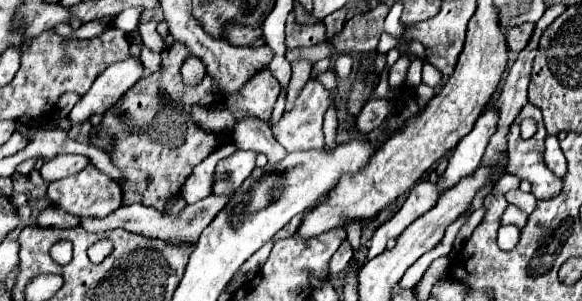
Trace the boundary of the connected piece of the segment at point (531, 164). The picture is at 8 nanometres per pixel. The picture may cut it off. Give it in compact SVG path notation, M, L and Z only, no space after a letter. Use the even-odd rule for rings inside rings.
M525 104L521 108L521 112L517 114L517 118L513 120L511 128L509 128L509 136L507 136L507 148L509 148L509 174L517 174L519 178L527 178L531 182L531 192L535 194L535 198L539 200L547 200L547 198L553 198L559 190L561 190L561 180L545 166L543 162L543 140L545 140L545 126L543 126L543 118L541 118L541 110L535 106L535 104ZM525 118L533 118L537 122L537 132L529 138L529 140L523 140L521 138L521 122Z

